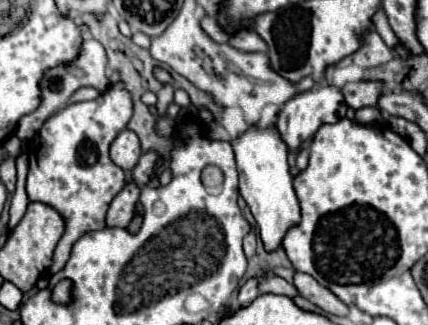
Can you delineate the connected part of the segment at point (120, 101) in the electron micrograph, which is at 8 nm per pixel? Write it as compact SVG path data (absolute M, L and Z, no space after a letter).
M113 83L93 101L69 105L49 117L39 131L39 147L31 151L26 178L29 201L51 205L65 221L65 245L57 245L57 259L49 271L57 273L69 259L73 243L89 231L105 227L105 213L113 197L127 185L125 171L109 157L109 145L131 119L133 103L123 83Z

